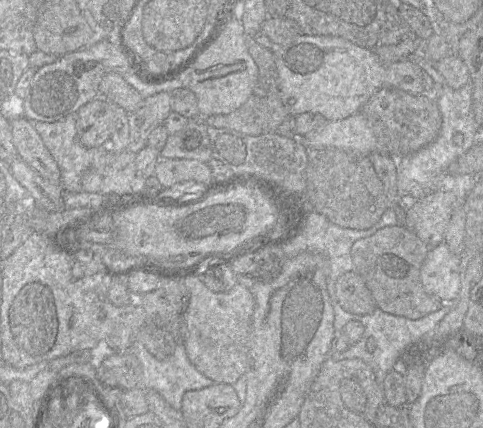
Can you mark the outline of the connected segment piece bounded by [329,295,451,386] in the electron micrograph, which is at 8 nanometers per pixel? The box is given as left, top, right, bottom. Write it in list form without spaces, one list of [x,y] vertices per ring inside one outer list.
[[[329,295],[334,309],[334,328],[335,331],[342,330],[350,321],[361,321],[365,327],[362,338],[350,345],[347,350],[333,353],[330,358],[336,361],[359,358],[368,364],[374,372],[377,382],[383,386],[383,382],[389,372],[402,368],[407,369],[409,363],[419,350],[422,343],[433,336],[439,322],[451,311],[450,307],[442,307],[440,310],[430,313],[418,320],[411,320],[403,316],[396,316],[376,308],[369,315],[355,315],[345,311],[338,302],[337,296],[332,299]]]

